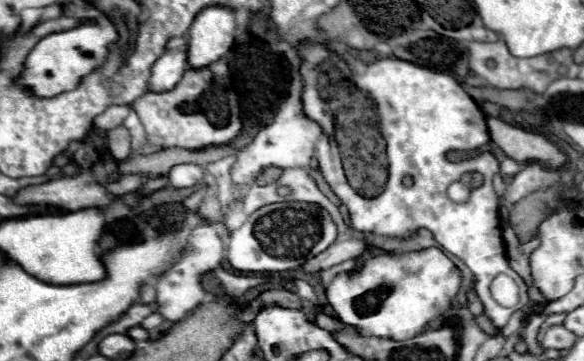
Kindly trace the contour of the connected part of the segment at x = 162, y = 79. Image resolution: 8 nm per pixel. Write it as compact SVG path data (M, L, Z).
M183 45L177 51L165 51L151 69L147 91L155 93L171 91L175 83L179 83L179 79L183 77L185 69L187 69L187 45Z

